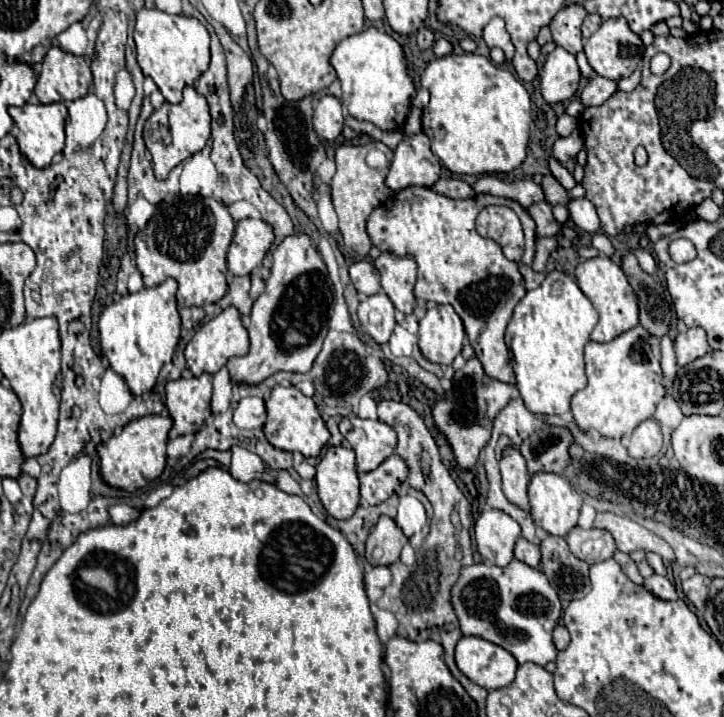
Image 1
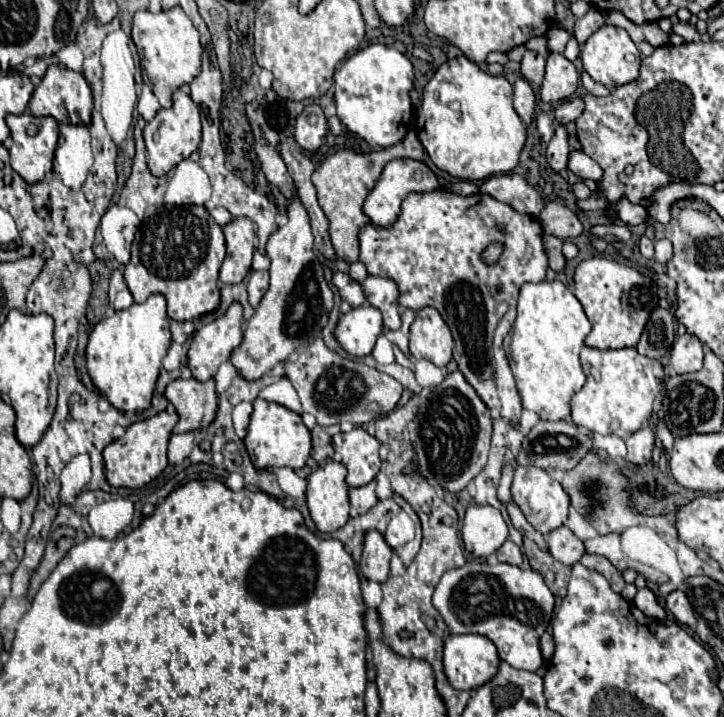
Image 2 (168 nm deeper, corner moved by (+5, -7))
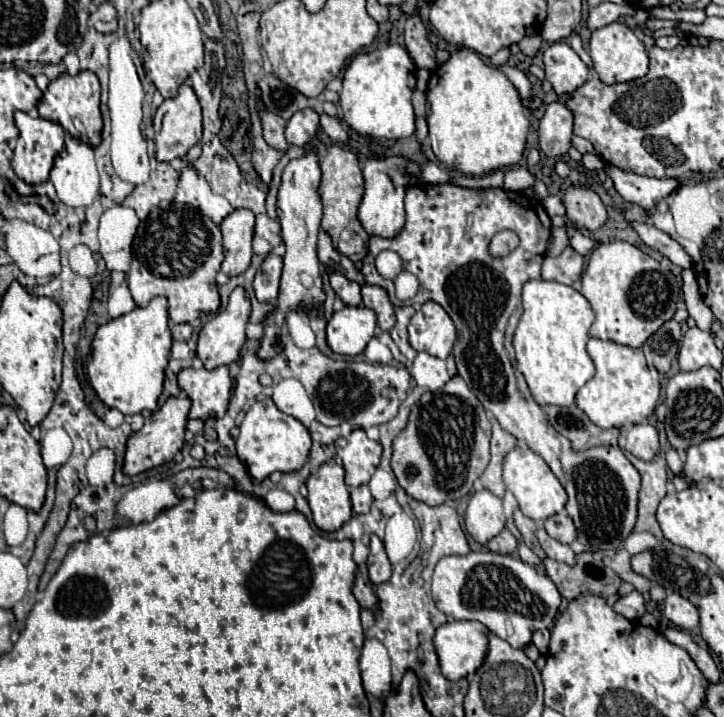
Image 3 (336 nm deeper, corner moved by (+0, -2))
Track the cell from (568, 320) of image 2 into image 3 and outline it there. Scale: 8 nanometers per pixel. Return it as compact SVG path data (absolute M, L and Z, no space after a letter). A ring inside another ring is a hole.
M527 280L523 284L523 314L515 328L513 346L517 352L517 370L525 376L529 390L539 406L571 406L575 404L577 390L595 374L595 366L585 350L589 340L589 328L595 320L589 300L573 286L549 282L549 280Z

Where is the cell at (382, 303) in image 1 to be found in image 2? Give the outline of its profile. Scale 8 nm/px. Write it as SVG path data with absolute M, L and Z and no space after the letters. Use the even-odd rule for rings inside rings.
M364 303L362 307L344 313L334 329L338 345L356 357L366 357L374 349L374 343L382 331L382 313Z

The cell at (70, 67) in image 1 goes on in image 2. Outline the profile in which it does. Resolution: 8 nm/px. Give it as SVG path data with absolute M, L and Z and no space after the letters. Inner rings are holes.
M50 65L46 75L42 77L40 85L34 89L30 99L30 111L36 117L54 117L58 123L70 125L90 125L90 111L92 111L92 89L86 83L82 73L70 71L60 65Z

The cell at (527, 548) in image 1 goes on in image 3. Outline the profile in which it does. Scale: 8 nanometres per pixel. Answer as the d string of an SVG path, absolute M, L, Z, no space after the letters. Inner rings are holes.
M505 528L497 538L493 538L493 540L487 544L487 548L489 548L491 552L497 552L497 554L513 554L513 552L517 550L517 540L515 540L515 536Z

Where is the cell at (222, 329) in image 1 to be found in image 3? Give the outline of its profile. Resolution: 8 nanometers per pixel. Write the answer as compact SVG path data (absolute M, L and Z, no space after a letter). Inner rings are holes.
M235 288L229 296L229 306L201 328L199 340L197 340L197 356L203 360L203 366L207 370L227 366L239 358L239 350L245 342L245 326L249 322L249 314L251 314L251 304L249 304L249 298L245 296L245 290Z

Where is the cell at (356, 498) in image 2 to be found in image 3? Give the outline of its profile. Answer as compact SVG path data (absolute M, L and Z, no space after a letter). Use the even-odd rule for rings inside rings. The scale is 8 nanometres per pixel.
M357 486L357 488L351 488L349 492L351 492L353 512L355 514L367 514L371 504L373 504L373 496L371 496L369 486Z

